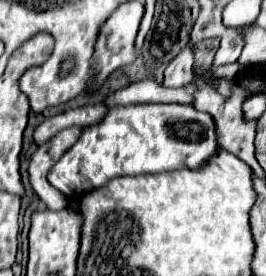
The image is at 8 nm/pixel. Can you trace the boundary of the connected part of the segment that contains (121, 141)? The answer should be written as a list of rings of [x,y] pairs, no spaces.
[[[187,104],[113,106],[95,126],[83,128],[81,138],[51,168],[49,182],[69,200],[105,186],[117,176],[159,174],[181,168],[199,168],[219,152],[215,120]]]

